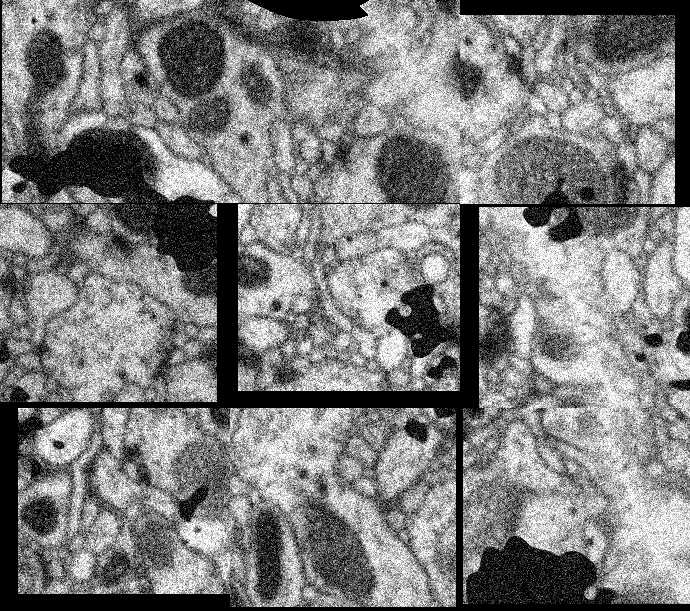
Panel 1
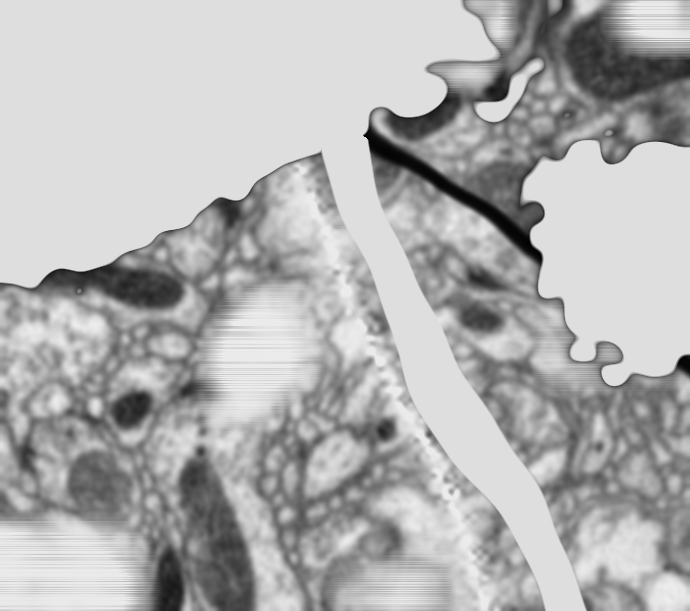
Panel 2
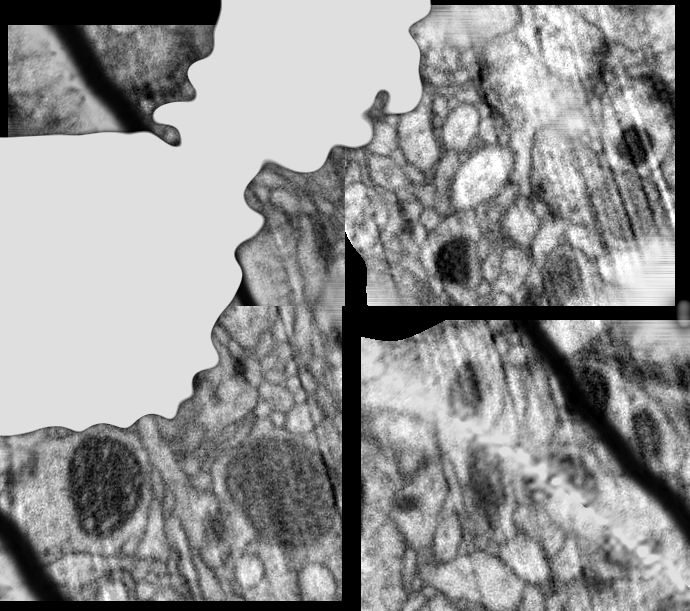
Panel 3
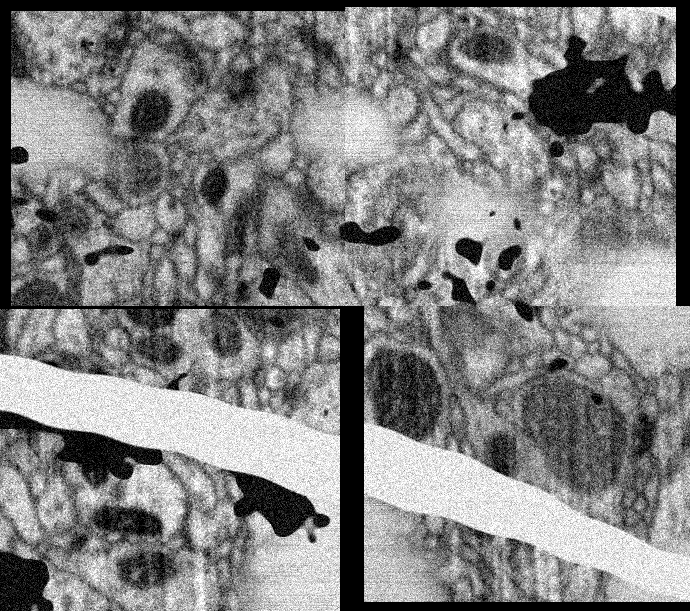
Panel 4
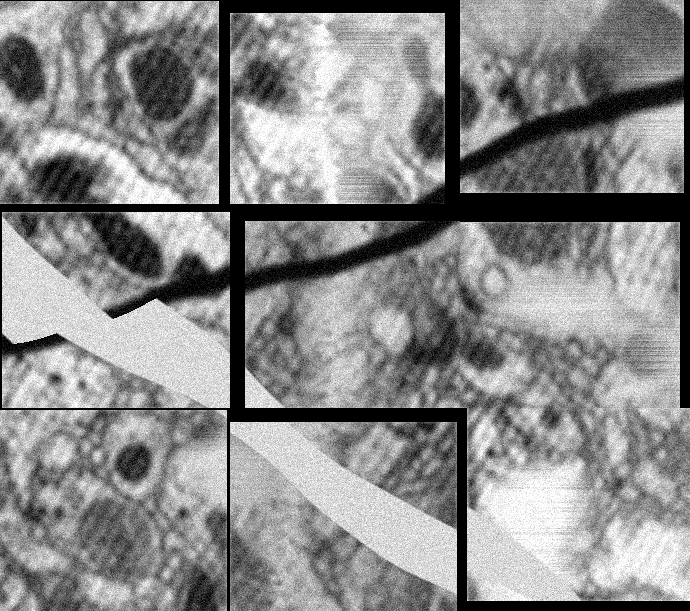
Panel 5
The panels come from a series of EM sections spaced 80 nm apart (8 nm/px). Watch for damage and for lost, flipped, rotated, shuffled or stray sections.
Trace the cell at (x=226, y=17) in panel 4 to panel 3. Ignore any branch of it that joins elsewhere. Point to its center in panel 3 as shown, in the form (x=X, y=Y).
(x=21, y=78)

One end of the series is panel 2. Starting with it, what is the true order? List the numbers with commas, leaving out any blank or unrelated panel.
2, 5, 1, 3, 4

